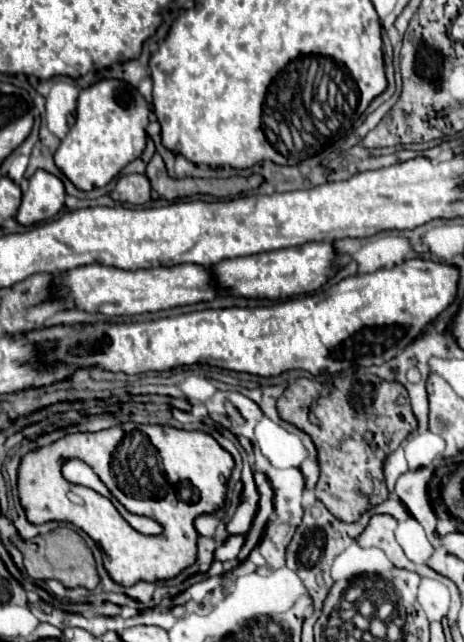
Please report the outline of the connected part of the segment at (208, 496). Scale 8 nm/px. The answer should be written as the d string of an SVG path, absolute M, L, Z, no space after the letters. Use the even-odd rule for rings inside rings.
M125 423L97 433L67 435L53 445L27 453L19 467L19 499L33 525L69 521L83 529L103 547L103 563L109 577L129 587L137 581L173 579L197 561L199 533L195 519L205 513L211 515L225 505L227 479L233 465L231 453L203 431ZM109 453L113 453L111 459ZM73 457L87 461L127 511L155 519L163 527L163 533L159 537L139 535L107 497L69 483L61 475L61 465Z

